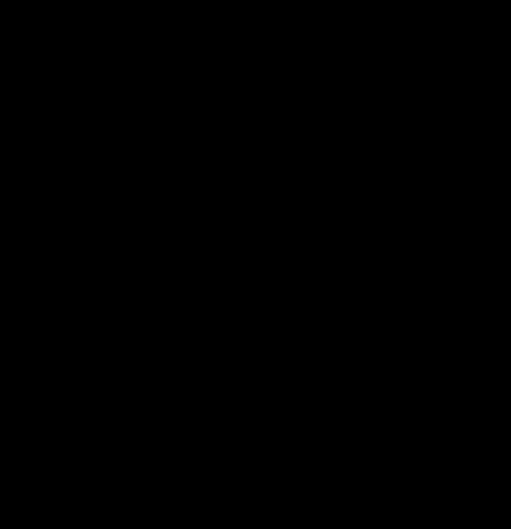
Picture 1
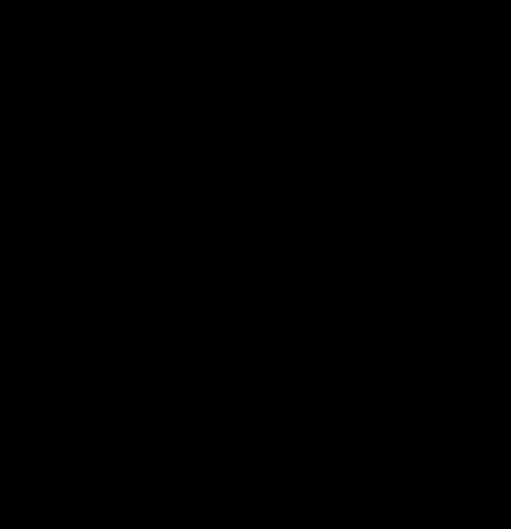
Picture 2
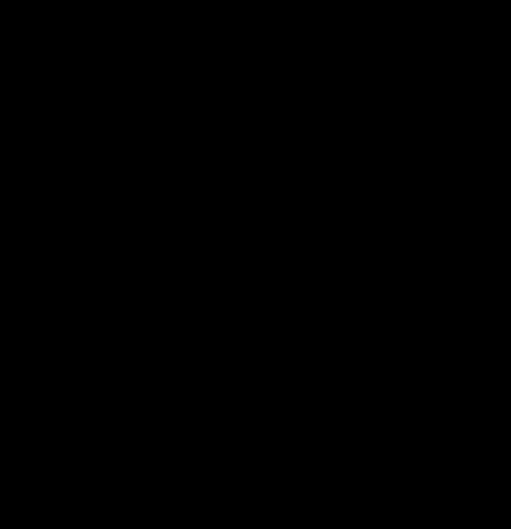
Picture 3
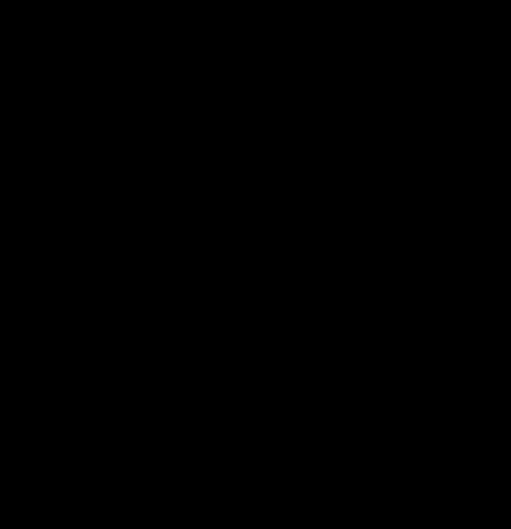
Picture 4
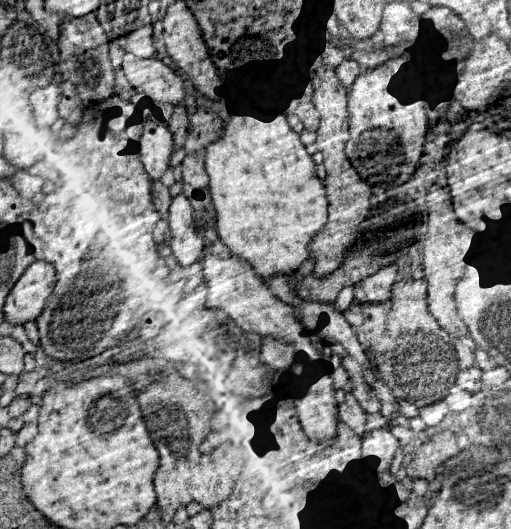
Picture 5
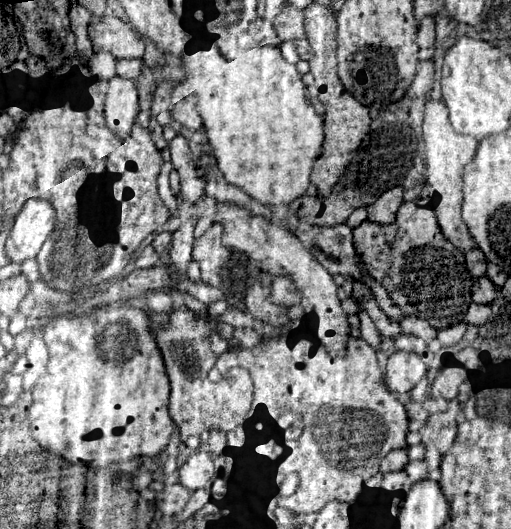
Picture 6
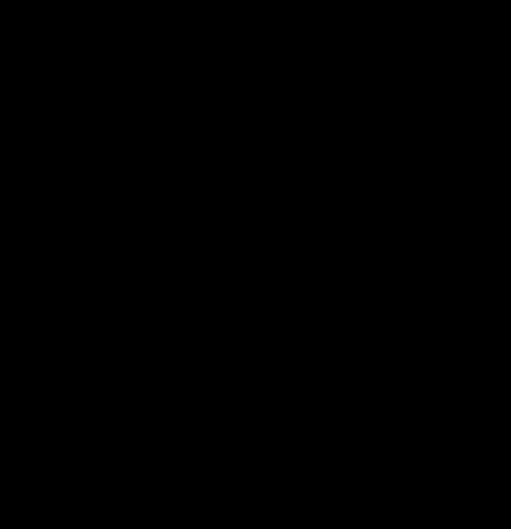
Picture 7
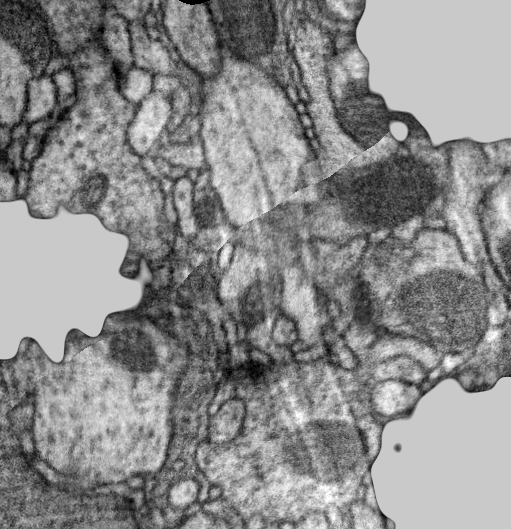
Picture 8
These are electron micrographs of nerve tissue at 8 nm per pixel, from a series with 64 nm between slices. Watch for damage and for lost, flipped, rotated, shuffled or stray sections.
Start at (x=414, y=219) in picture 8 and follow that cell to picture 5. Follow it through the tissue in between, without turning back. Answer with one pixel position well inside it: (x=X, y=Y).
(x=377, y=289)

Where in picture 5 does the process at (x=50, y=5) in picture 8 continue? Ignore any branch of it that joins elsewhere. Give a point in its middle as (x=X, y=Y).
(x=84, y=47)

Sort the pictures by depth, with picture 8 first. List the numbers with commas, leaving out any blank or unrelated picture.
8, 6, 5

